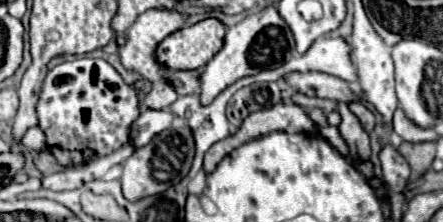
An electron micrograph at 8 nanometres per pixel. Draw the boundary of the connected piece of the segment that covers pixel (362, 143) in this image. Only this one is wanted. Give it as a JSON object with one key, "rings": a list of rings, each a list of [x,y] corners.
{"rings":[[[341,103],[337,107],[339,115],[341,115],[341,123],[339,123],[339,133],[345,139],[347,147],[351,147],[351,159],[353,161],[369,161],[371,157],[371,147],[369,147],[369,135],[365,133],[365,129],[361,127],[359,119],[349,111],[347,103]]]}

